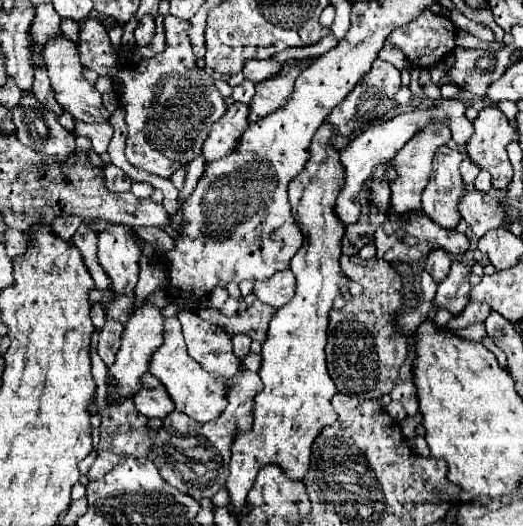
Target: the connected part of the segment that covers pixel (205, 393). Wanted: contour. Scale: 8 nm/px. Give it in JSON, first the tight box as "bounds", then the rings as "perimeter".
{"bounds":[150,317,228,423],"perimeter":[[[170,317],[164,321],[164,345],[160,345],[160,349],[156,349],[156,357],[152,357],[150,373],[162,381],[168,395],[176,403],[176,411],[186,413],[194,421],[200,421],[200,423],[212,421],[228,405],[228,401],[226,401],[226,393],[228,393],[226,391],[228,389],[226,379],[210,375],[188,355],[186,343],[182,337],[182,327],[180,327],[180,321],[176,317]]]}

